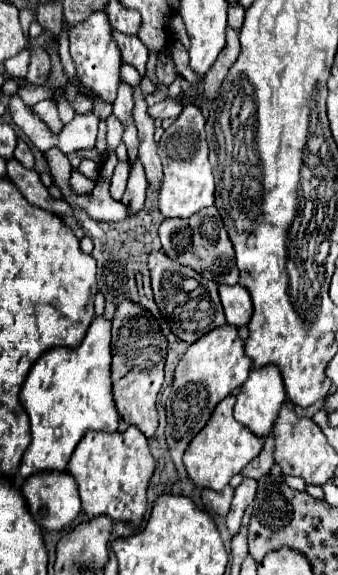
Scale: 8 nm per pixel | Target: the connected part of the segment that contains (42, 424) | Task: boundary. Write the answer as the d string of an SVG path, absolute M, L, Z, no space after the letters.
M95 316L77 348L59 346L43 352L27 374L19 396L31 418L31 444L19 468L23 478L41 470L65 470L85 432L115 432L119 410L111 382L111 322L105 316Z

